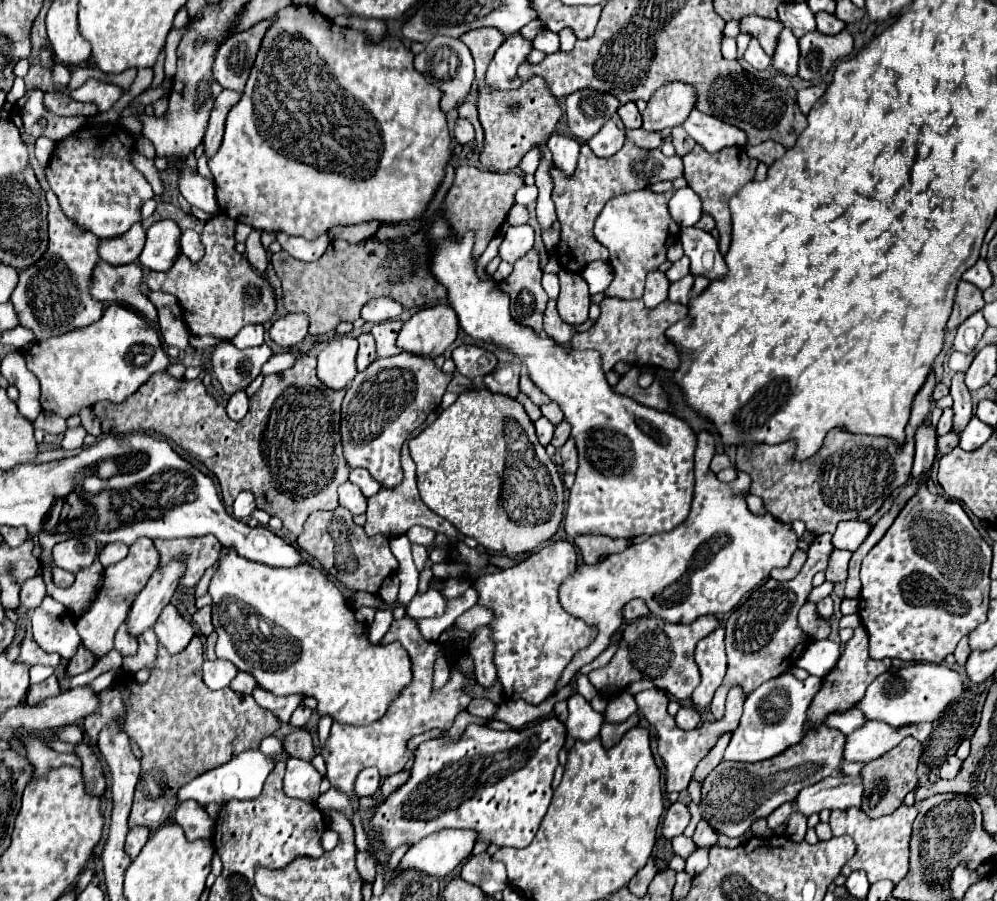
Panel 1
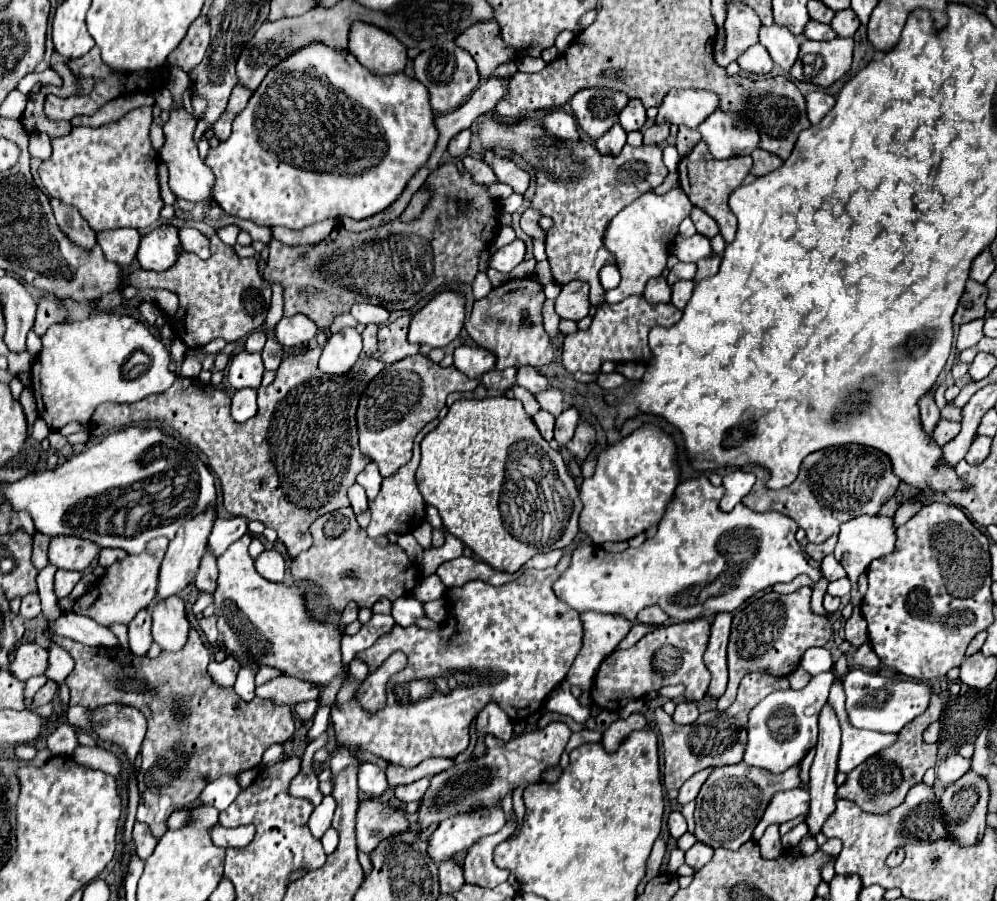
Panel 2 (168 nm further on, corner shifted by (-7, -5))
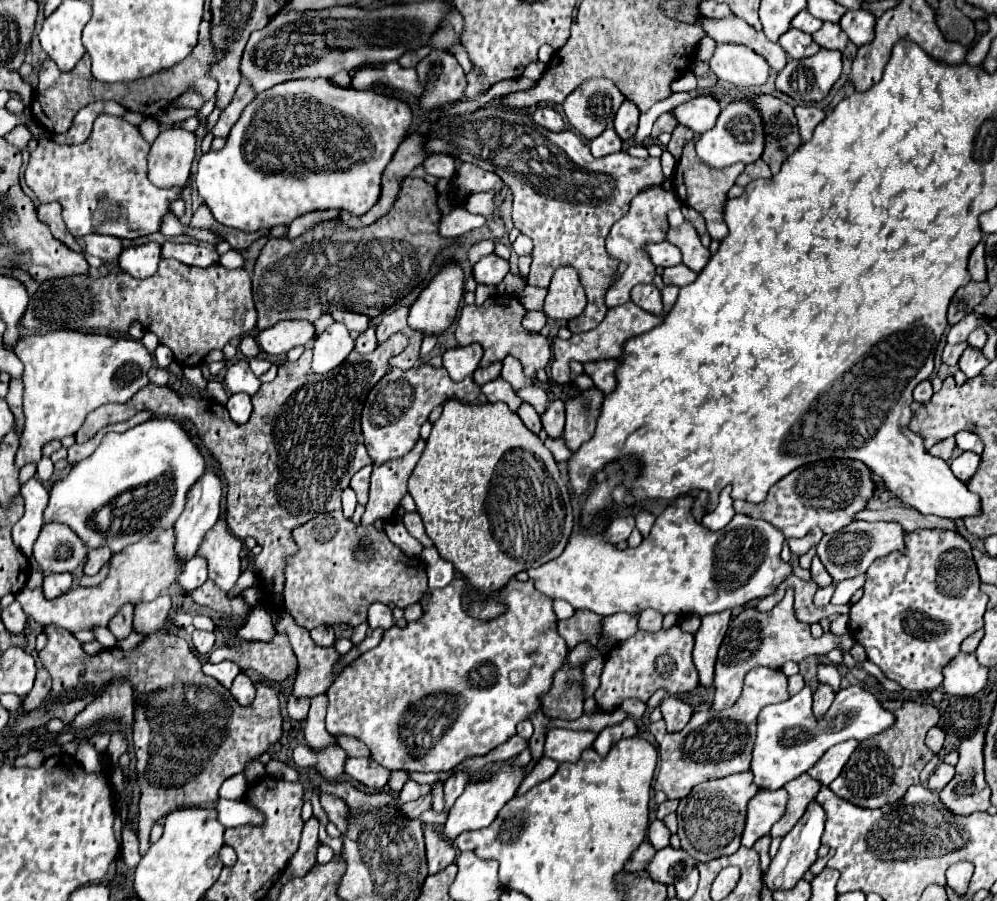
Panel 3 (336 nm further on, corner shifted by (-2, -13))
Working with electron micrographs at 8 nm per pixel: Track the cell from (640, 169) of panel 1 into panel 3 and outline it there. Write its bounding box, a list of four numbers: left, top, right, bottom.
[417,106,665,334]

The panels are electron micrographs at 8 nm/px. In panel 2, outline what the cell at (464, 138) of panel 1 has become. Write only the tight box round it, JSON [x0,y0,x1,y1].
[448,130,472,156]

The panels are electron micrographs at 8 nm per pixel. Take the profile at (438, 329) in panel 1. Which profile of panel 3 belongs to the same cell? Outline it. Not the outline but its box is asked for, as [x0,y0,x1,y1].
[409,262,463,334]

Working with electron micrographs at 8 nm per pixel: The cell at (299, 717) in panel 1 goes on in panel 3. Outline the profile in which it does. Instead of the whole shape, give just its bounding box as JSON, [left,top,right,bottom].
[287,694,309,720]

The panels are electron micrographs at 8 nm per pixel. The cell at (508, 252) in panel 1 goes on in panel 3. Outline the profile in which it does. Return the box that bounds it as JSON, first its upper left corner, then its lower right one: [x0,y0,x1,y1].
[473,254,509,286]

